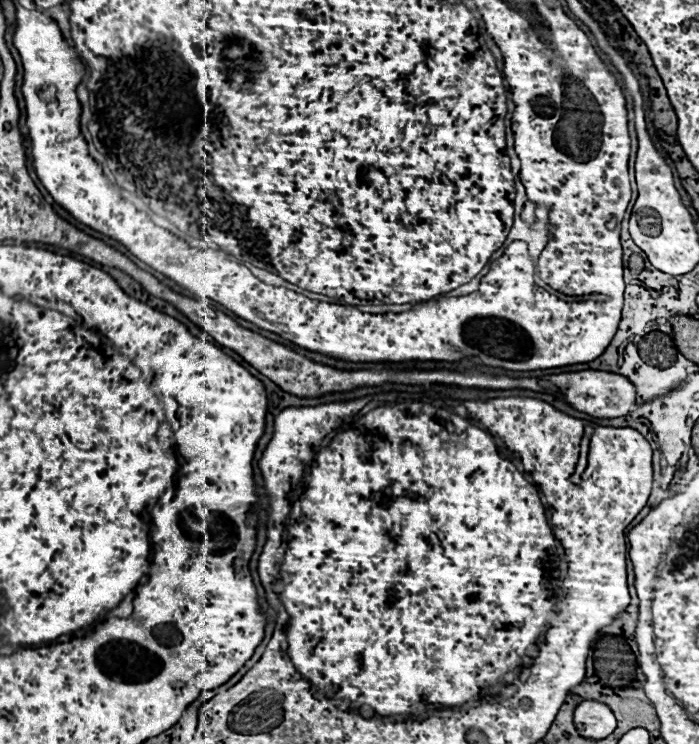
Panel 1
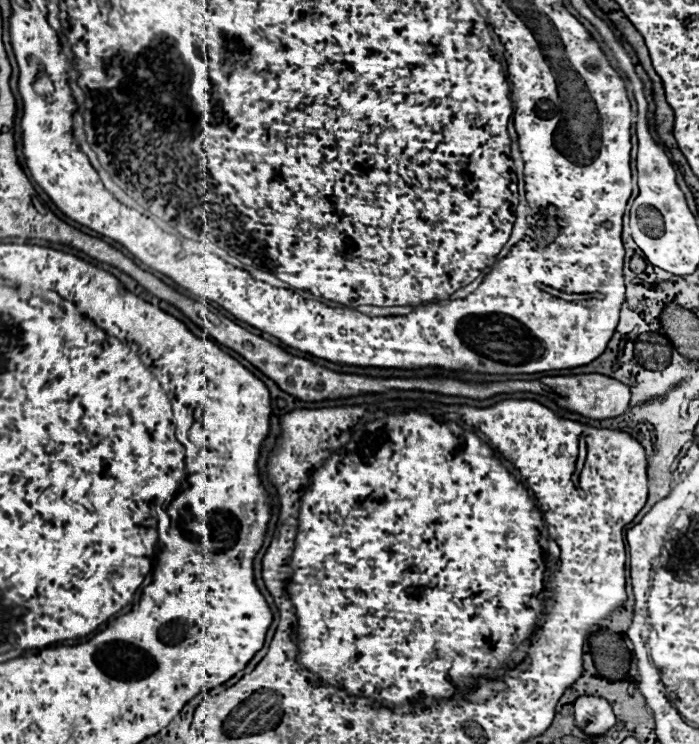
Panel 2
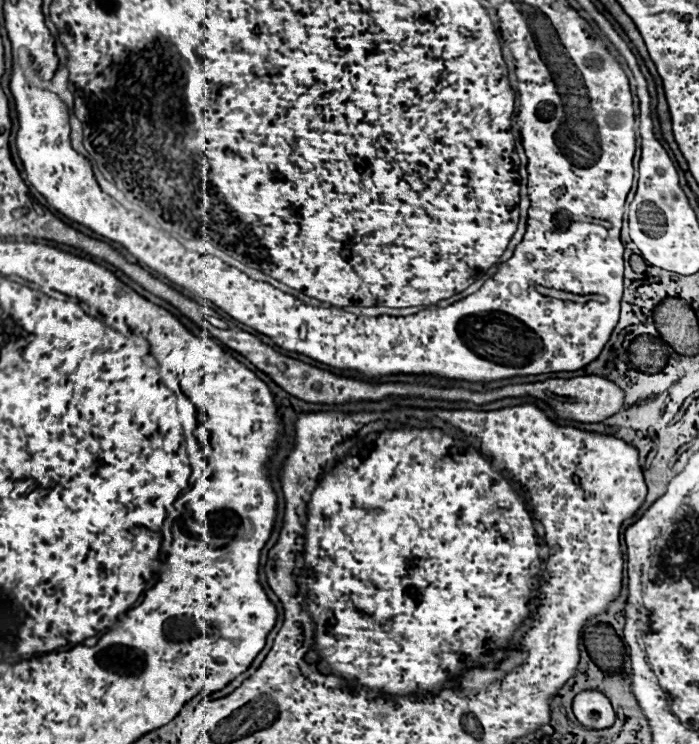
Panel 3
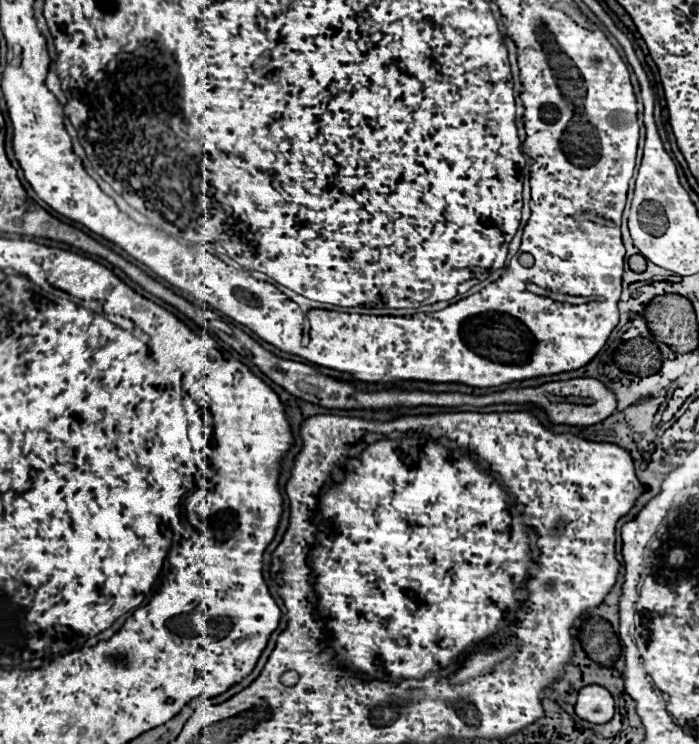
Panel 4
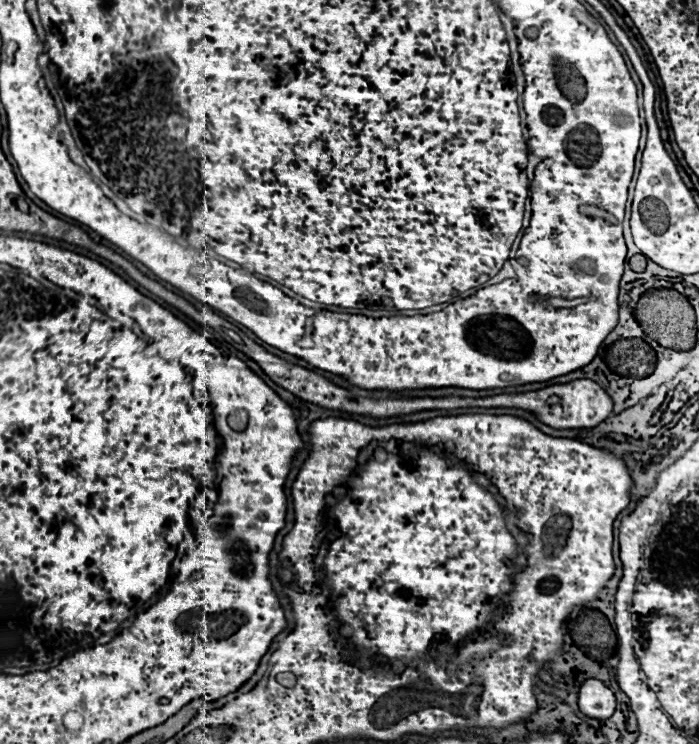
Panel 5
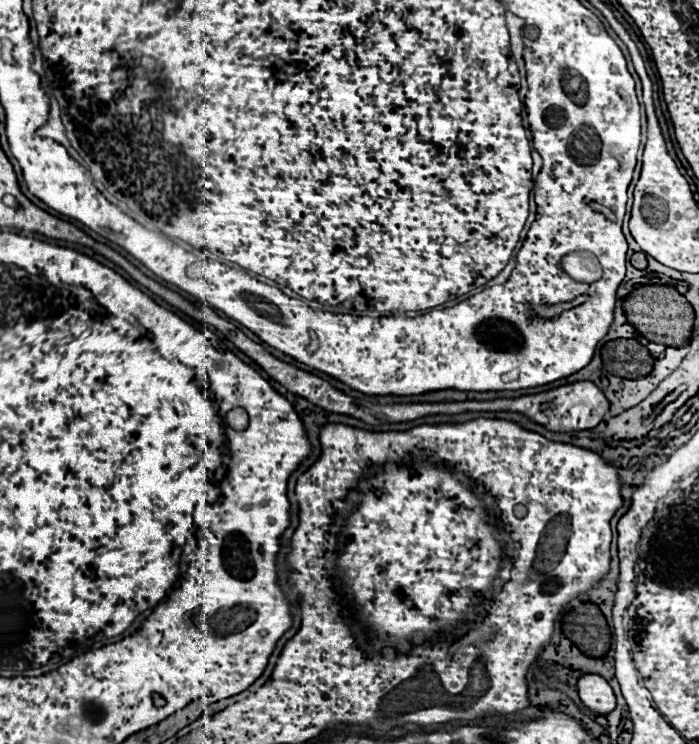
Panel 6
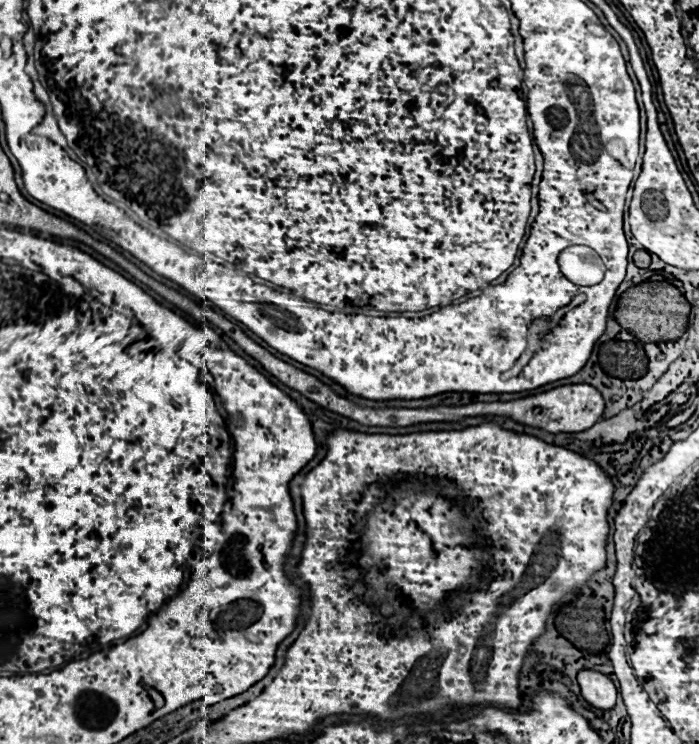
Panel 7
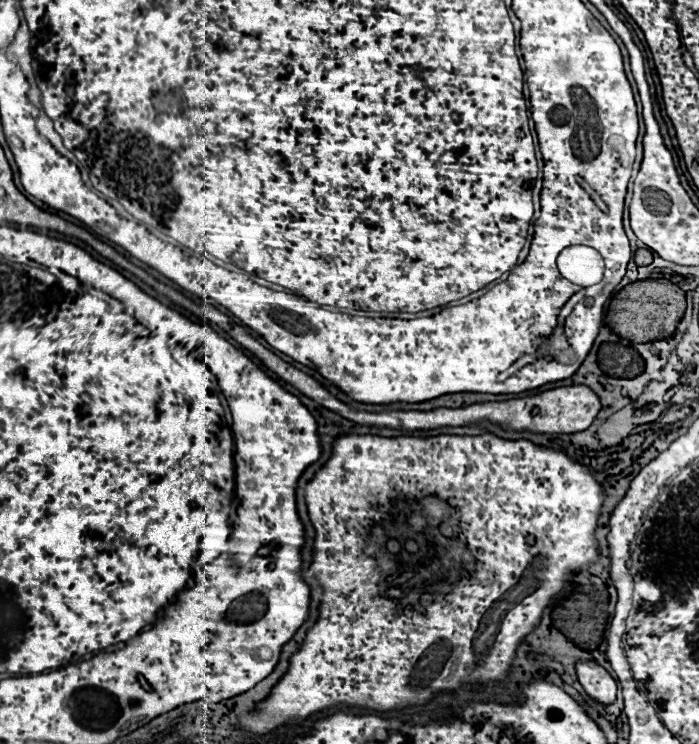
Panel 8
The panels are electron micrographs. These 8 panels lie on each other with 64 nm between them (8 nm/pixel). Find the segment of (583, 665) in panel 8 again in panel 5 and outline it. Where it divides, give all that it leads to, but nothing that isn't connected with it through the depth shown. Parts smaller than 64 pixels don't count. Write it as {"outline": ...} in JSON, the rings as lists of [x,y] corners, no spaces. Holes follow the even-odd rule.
{"outline":[[[588,678],[580,686],[578,706],[580,706],[580,712],[588,714],[590,718],[602,720],[602,718],[612,716],[612,712],[616,708],[616,698],[604,682],[600,682],[596,678]]]}

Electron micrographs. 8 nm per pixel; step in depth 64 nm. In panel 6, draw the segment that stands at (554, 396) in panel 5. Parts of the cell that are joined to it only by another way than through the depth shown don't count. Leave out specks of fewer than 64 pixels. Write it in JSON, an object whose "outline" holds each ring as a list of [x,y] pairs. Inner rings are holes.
{"outline":[[[574,382],[568,386],[560,386],[548,392],[520,396],[520,412],[522,416],[530,418],[536,424],[542,424],[544,428],[552,432],[570,432],[570,430],[588,430],[594,428],[604,420],[608,414],[610,404],[604,398],[602,390],[598,390],[592,382]]]}

